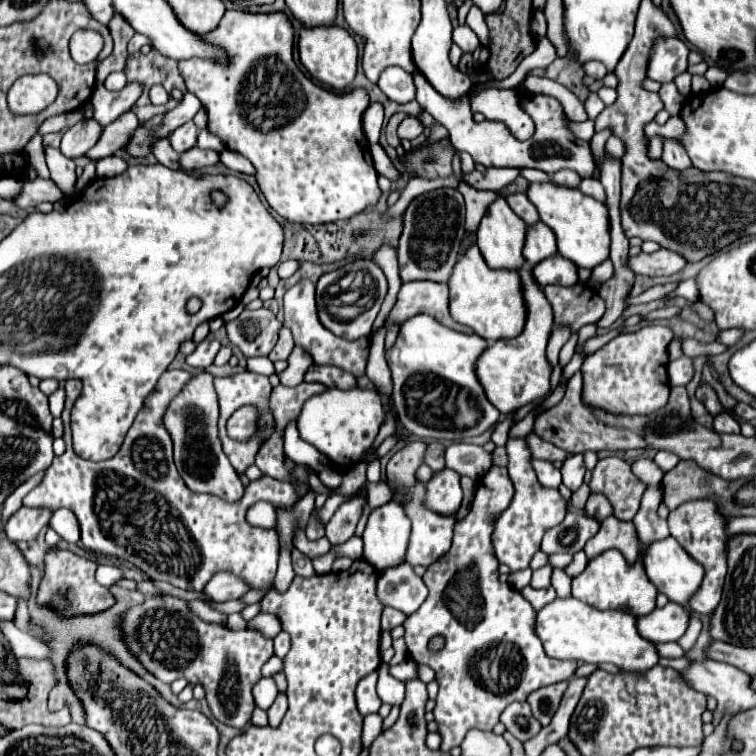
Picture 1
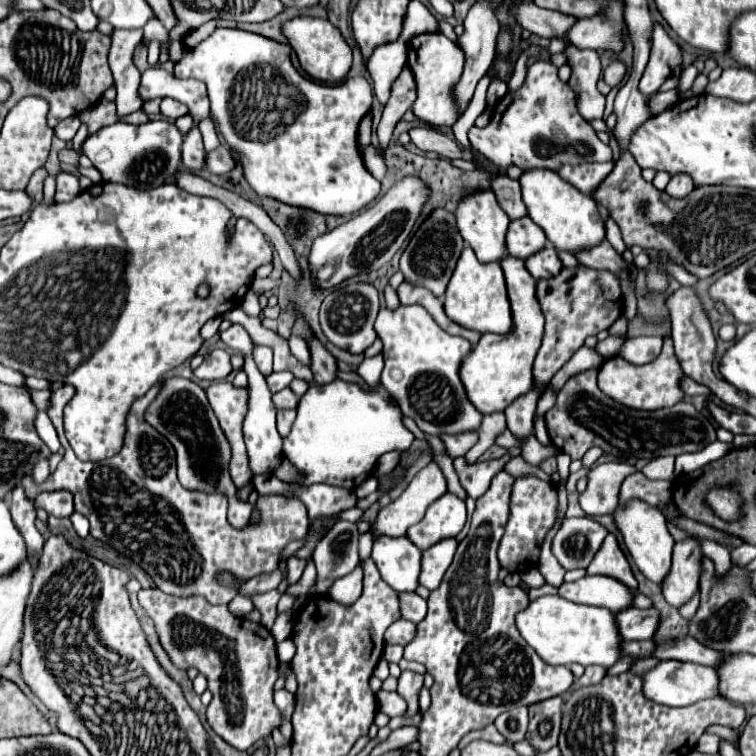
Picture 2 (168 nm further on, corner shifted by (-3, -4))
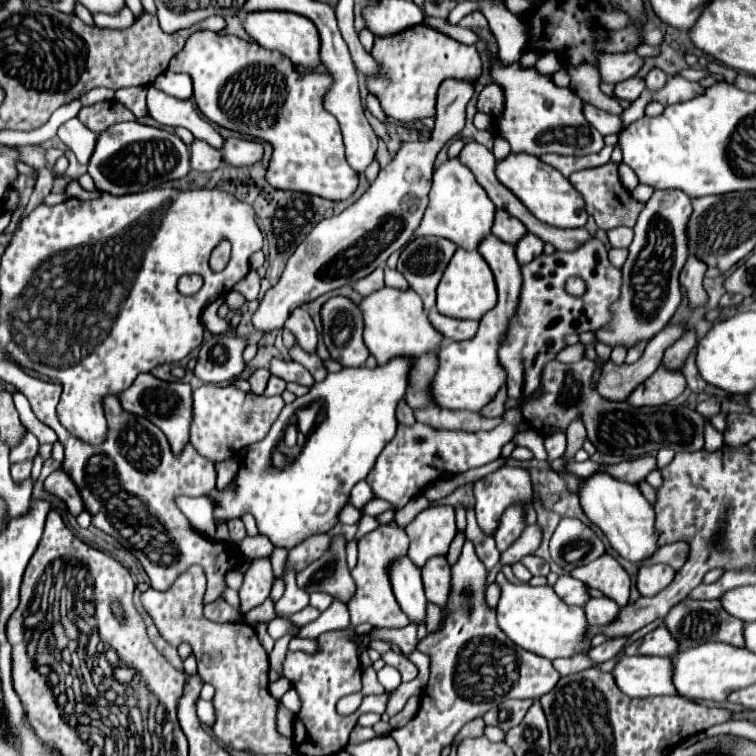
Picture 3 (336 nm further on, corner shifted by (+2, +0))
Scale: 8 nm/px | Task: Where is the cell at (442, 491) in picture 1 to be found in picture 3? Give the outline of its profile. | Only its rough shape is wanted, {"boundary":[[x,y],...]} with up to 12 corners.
{"boundary":[[450,506],[426,508],[404,530],[422,568],[446,556],[456,534]]}

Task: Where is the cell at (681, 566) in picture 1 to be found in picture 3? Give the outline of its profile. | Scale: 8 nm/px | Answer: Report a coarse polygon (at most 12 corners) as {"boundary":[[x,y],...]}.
{"boundary":[[600,472],[578,498],[622,558],[654,554],[652,504]]}

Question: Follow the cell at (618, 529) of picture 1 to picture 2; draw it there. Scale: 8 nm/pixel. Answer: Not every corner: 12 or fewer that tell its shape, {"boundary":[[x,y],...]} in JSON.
{"boundary":[[611,532],[587,574],[611,576],[637,590],[629,560]]}

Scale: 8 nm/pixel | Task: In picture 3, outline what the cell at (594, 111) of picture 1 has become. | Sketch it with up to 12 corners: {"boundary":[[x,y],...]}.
{"boundary":[[584,106],[586,120],[600,134],[620,134],[620,116]]}

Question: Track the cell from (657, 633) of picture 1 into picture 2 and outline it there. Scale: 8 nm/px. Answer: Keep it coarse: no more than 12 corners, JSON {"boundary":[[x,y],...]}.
{"boundary":[[627,608],[615,614],[623,640],[653,640],[657,608]]}

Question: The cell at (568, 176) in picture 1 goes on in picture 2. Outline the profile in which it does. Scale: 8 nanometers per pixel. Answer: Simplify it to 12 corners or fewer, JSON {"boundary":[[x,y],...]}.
{"boundary":[[611,162],[563,166],[559,176],[591,196]]}

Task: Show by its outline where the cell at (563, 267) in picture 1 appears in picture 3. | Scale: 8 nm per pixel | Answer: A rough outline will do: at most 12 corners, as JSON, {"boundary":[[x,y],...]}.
{"boundary":[[526,234],[516,244],[520,264],[542,254],[544,242]]}

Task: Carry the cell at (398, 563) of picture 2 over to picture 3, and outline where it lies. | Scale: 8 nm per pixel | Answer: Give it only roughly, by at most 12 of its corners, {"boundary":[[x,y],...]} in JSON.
{"boundary":[[408,556],[390,566],[390,582],[412,624],[426,622],[420,570]]}

